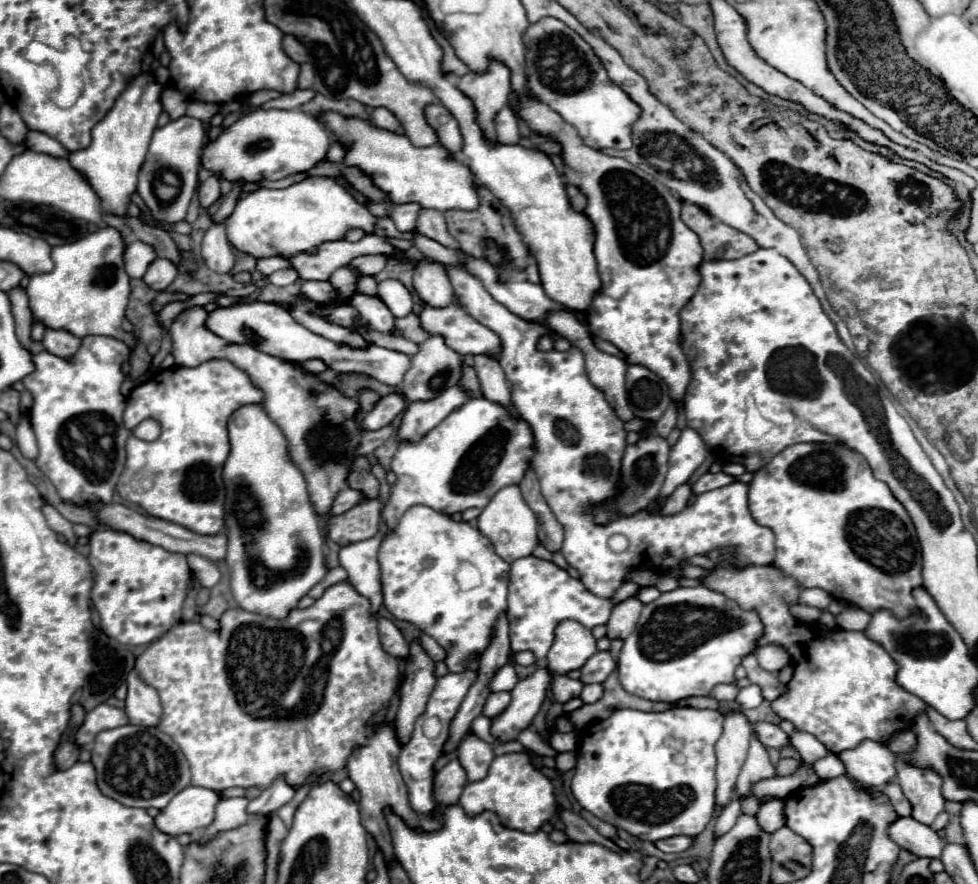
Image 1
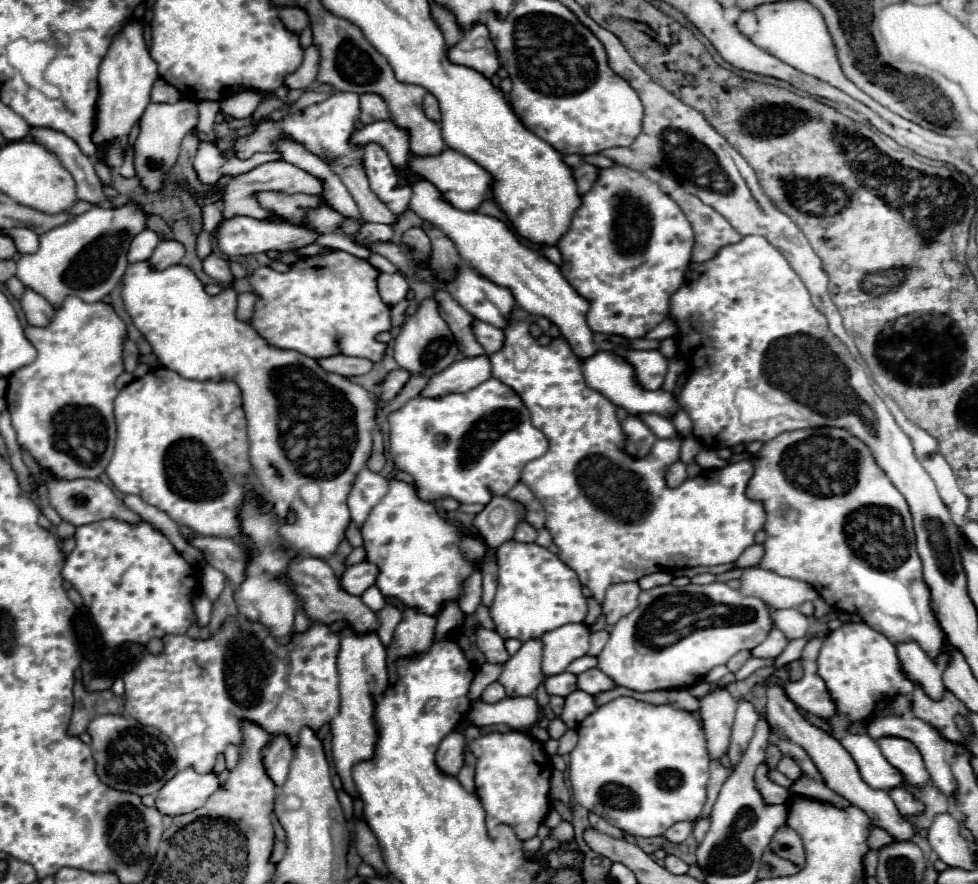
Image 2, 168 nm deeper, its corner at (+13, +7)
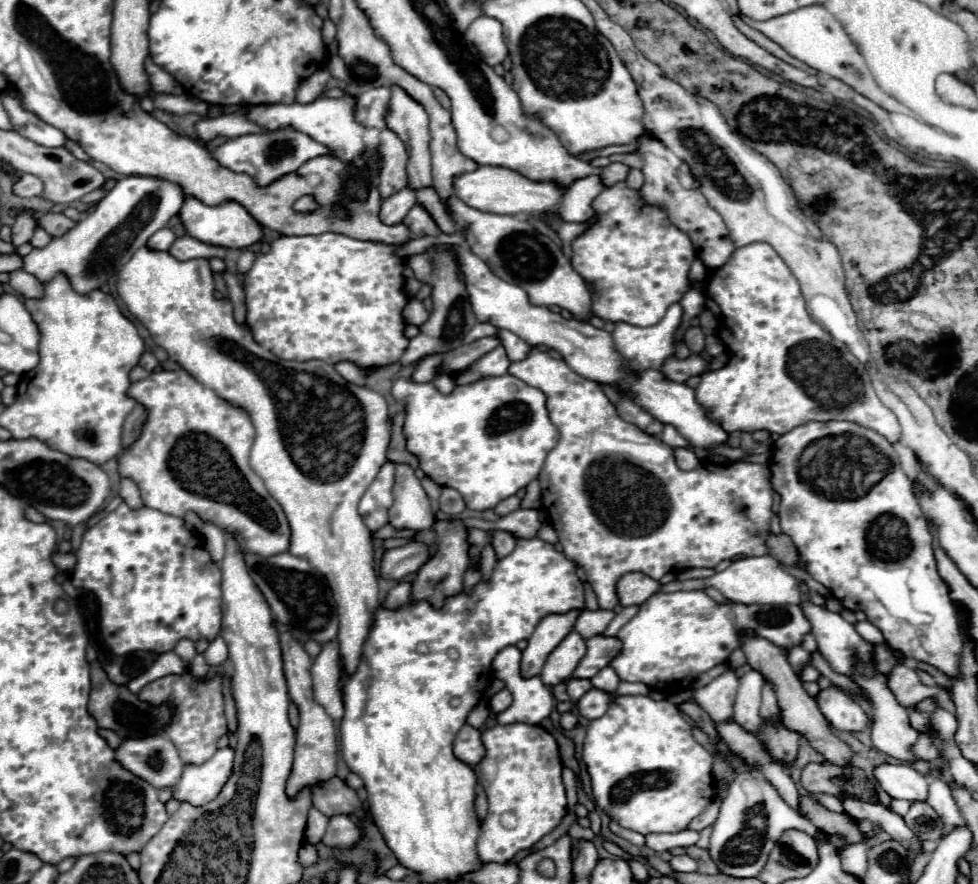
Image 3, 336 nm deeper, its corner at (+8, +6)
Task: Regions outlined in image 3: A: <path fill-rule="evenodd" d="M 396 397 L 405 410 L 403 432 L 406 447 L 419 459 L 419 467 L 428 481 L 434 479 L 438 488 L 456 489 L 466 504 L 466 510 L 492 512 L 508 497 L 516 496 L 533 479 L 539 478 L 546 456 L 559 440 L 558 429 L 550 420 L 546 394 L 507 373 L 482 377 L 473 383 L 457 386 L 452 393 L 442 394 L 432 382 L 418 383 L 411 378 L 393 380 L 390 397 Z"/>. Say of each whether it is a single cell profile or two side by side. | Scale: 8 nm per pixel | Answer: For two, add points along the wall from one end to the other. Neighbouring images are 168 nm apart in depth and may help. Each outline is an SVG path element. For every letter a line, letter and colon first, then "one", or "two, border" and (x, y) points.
A: one

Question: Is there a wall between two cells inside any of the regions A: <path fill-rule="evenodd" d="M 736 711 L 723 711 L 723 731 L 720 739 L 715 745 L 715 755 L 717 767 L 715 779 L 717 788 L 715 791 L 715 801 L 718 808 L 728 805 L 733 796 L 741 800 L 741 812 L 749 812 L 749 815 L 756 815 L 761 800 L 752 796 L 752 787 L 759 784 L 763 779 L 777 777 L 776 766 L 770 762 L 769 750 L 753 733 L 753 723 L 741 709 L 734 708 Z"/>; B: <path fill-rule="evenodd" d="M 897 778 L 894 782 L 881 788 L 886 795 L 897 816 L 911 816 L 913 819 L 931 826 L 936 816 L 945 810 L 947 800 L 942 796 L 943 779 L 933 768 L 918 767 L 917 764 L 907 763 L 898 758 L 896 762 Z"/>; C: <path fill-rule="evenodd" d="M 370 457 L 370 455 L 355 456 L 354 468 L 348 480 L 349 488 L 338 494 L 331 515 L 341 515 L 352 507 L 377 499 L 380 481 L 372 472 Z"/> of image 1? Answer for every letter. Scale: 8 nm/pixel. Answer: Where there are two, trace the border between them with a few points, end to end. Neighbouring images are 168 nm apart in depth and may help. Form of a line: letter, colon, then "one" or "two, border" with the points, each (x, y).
A: two, border (752, 732), (748, 741), (746, 758), (741, 764), (741, 769), (735, 781), (734, 794)
B: two, border (896, 779), (901, 791), (911, 804), (911, 816)
C: two, border (349, 488), (357, 487), (370, 500)

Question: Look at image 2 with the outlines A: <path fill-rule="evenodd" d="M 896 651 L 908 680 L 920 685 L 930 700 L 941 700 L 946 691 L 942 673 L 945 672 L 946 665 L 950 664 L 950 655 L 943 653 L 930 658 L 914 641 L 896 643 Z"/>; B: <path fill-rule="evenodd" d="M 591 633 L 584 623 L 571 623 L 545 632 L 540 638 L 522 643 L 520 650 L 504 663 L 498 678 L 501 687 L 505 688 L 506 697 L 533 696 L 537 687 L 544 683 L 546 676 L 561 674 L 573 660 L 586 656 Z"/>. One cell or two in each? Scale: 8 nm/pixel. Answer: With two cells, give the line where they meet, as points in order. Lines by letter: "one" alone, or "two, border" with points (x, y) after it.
A: one
B: two, border (540, 638), (542, 645), (541, 670), (545, 676)

